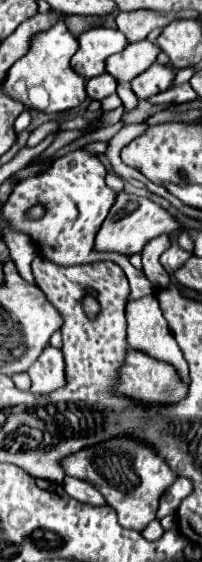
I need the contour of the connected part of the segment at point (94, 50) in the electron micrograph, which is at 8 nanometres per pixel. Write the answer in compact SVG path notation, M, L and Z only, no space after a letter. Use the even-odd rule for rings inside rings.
M95 27L79 35L79 49L71 57L71 67L85 79L97 77L105 71L105 59L113 53L123 51L127 39L121 31L107 27Z

